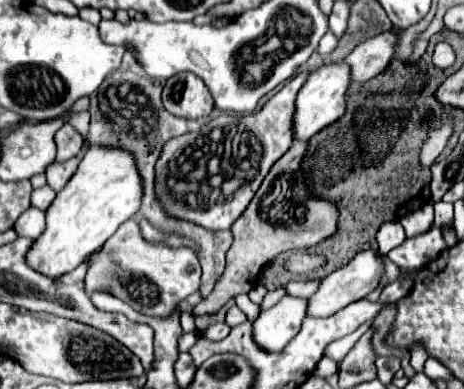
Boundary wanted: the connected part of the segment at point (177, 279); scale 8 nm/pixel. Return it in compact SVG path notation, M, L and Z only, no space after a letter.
M134 218L122 222L118 226L118 230L106 240L102 250L90 258L86 278L84 278L86 294L94 294L96 290L108 290L112 296L130 304L136 312L146 314L146 316L156 316L156 318L172 316L174 306L178 306L190 294L198 292L198 286L200 286L200 262L198 262L194 250L182 248L182 246L174 250L172 246L168 246L164 242L148 242L142 236L140 224Z

